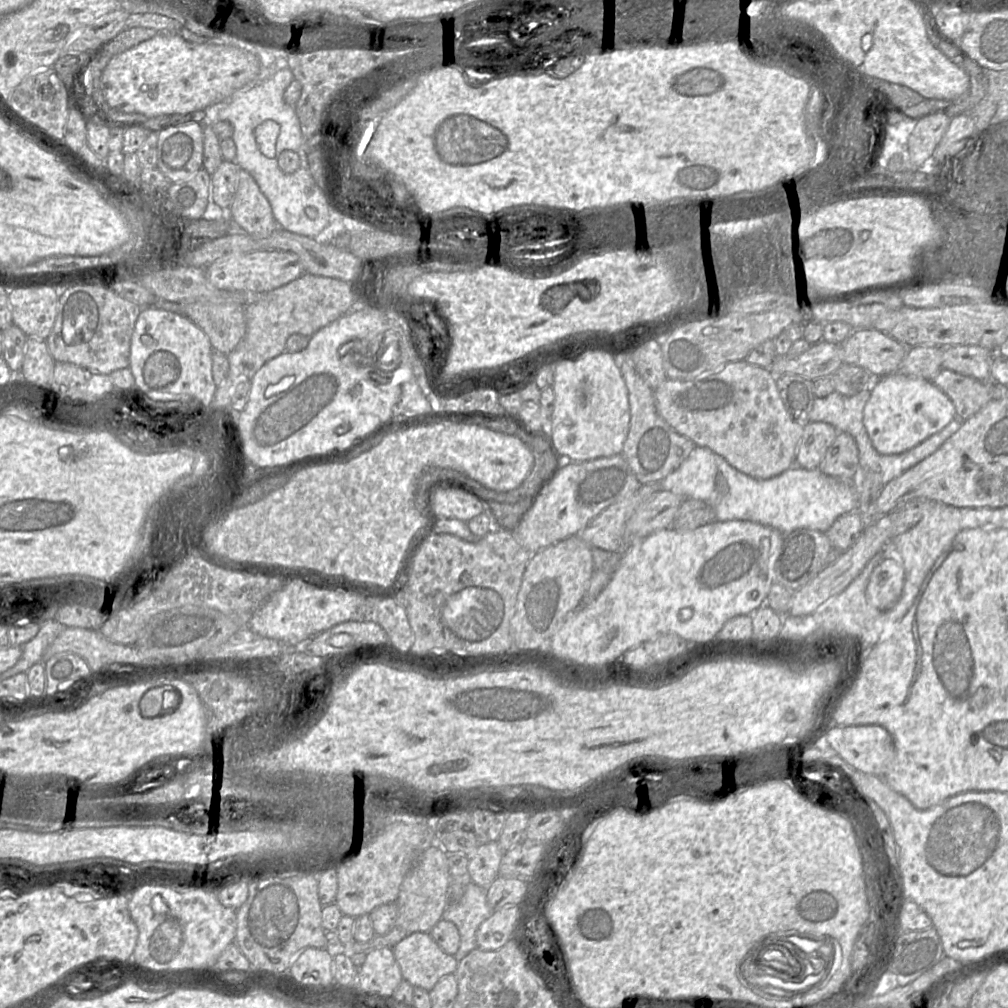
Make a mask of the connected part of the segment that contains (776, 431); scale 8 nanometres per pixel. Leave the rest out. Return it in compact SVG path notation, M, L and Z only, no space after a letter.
M743 361L727 363L714 372L691 380L666 379L654 389L659 415L679 434L696 446L710 449L737 471L758 479L770 479L795 465L795 455L805 423L796 423L785 410L776 387L776 377L769 368Z

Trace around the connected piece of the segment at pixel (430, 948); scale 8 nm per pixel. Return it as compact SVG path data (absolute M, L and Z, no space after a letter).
M415 932L393 947L403 980L431 991L438 981L454 974L458 961L445 953L429 932Z

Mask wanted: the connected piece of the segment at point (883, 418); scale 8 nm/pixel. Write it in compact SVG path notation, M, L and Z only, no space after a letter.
M893 373L876 379L862 411L862 423L880 455L904 453L943 429L956 418L948 396L924 378Z

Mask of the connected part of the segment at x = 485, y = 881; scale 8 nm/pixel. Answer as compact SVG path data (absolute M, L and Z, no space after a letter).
M497 841L480 845L469 858L470 880L478 886L488 888L498 877L500 862L504 856Z

